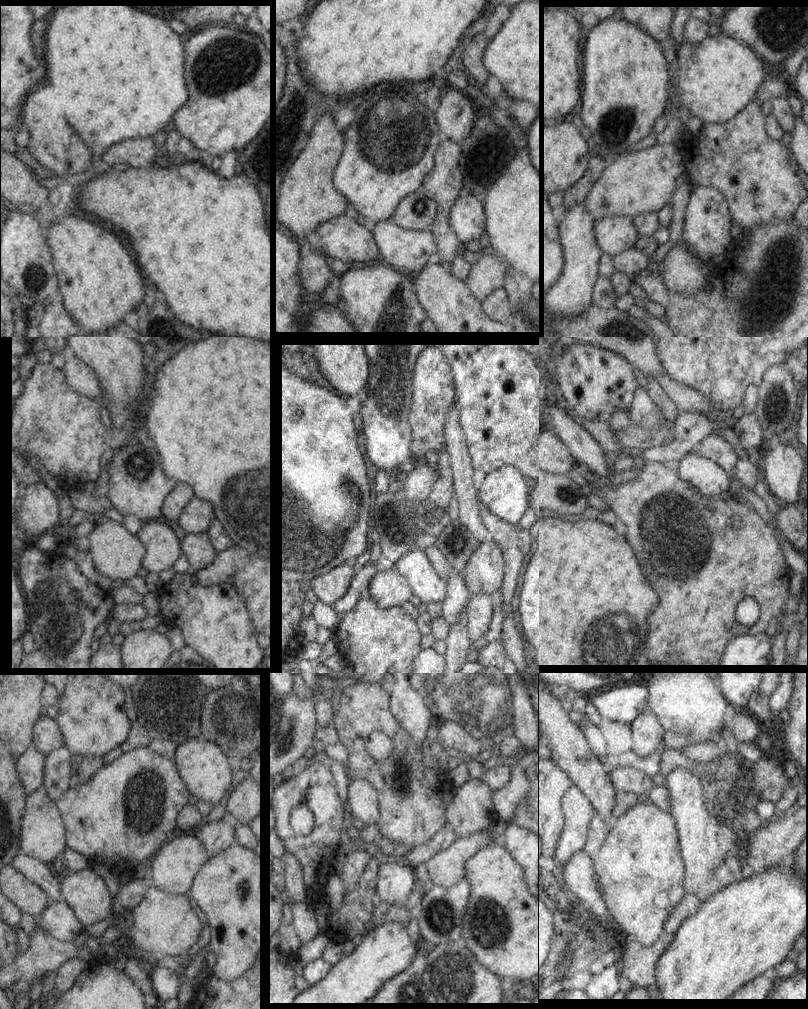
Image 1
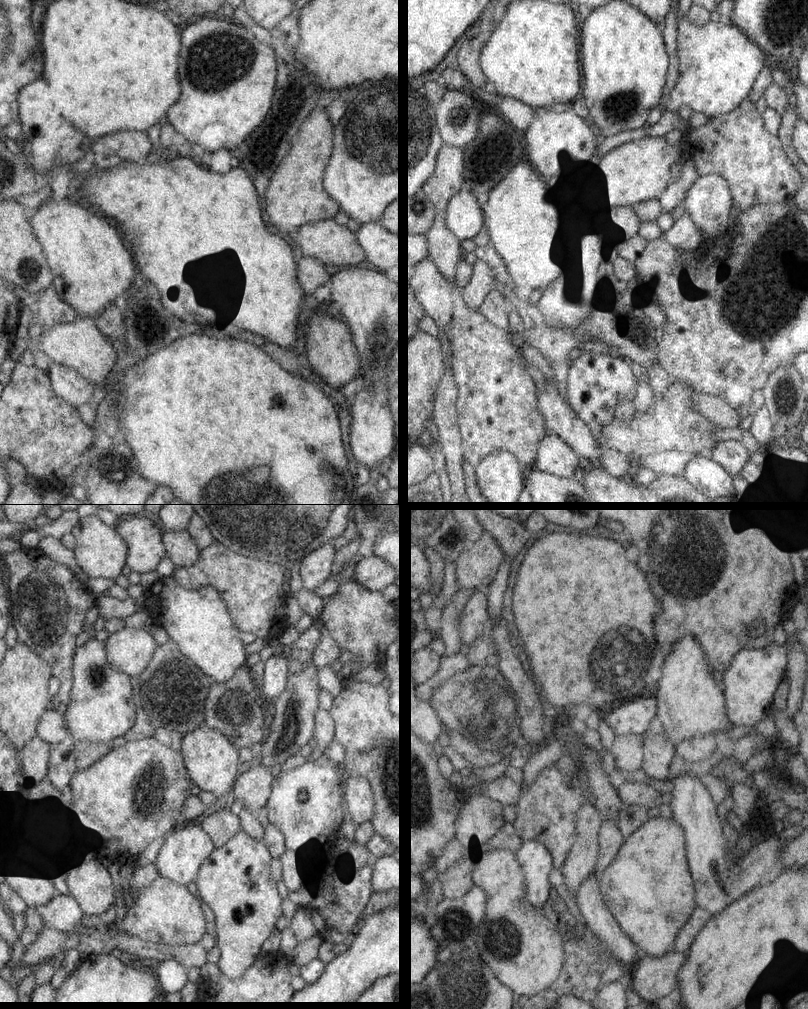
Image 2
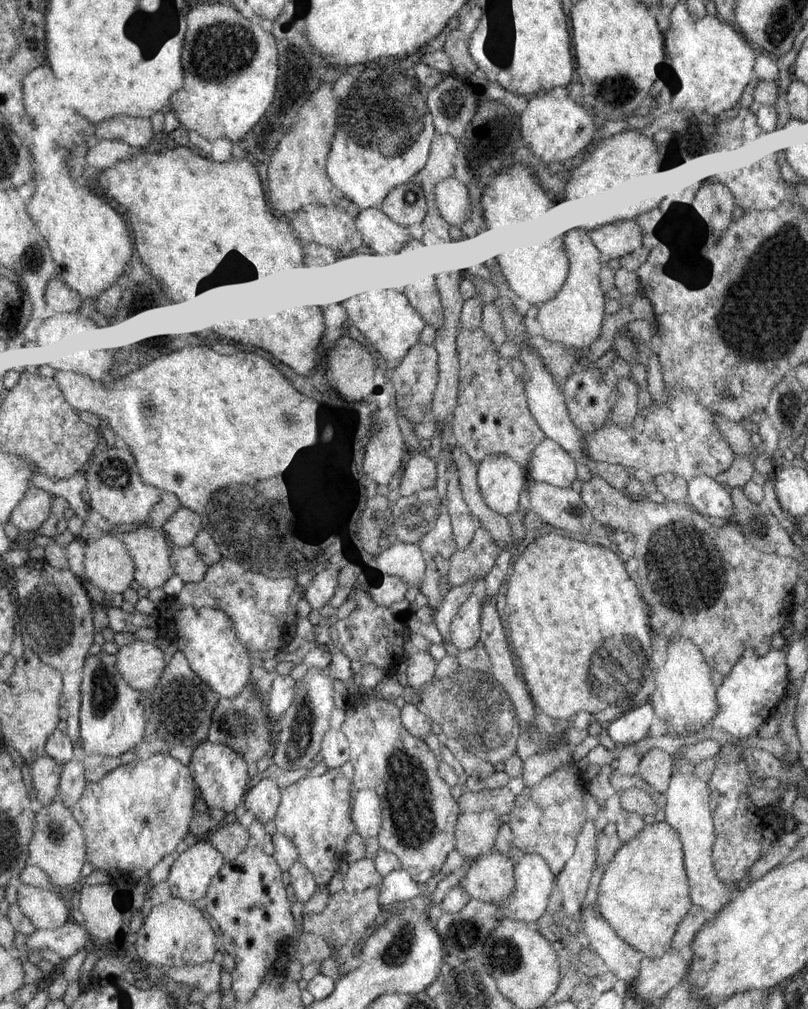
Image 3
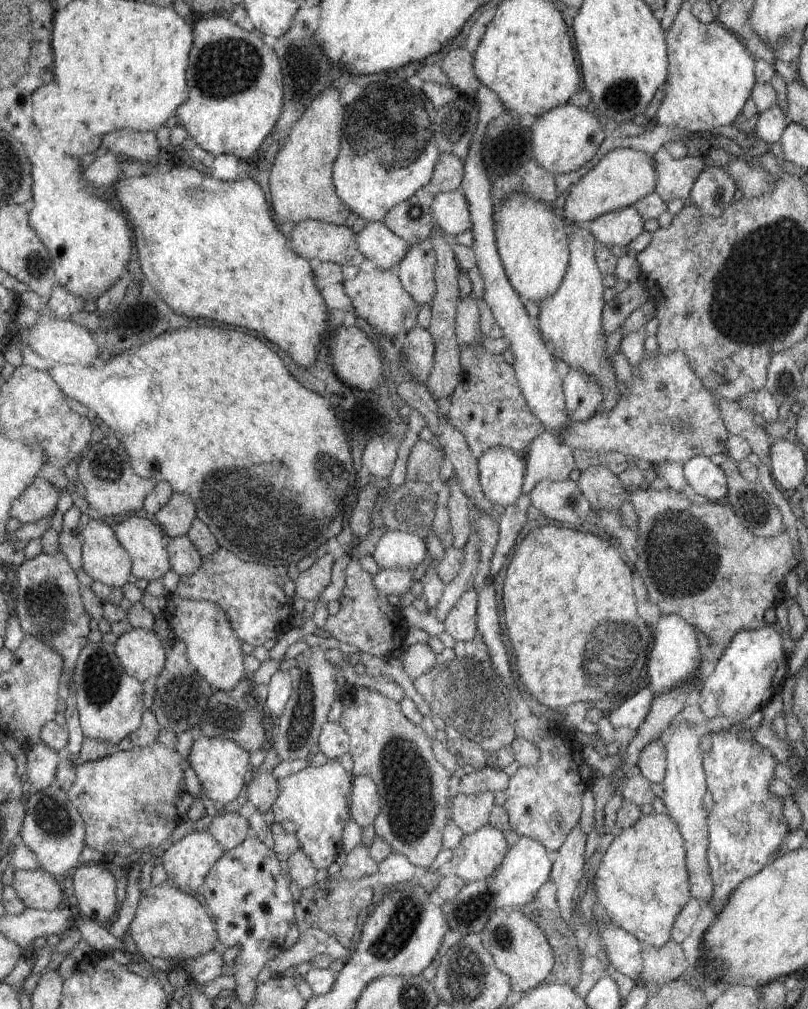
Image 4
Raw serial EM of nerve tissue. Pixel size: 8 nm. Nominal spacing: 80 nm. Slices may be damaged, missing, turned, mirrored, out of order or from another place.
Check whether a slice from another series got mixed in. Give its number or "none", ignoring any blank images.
none

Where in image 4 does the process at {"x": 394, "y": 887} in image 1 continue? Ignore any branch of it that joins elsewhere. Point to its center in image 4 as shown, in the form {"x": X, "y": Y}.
{"x": 396, "y": 869}

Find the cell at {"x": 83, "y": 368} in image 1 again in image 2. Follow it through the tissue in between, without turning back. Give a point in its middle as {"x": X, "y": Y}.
{"x": 73, "y": 388}

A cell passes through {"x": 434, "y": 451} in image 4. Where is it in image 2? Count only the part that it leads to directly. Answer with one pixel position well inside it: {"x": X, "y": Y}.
{"x": 417, "y": 466}

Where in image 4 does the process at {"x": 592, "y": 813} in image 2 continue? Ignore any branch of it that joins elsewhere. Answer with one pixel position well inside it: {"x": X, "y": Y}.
{"x": 568, "y": 870}

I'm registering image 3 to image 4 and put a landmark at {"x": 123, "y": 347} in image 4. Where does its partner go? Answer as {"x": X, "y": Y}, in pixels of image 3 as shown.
{"x": 126, "y": 356}

